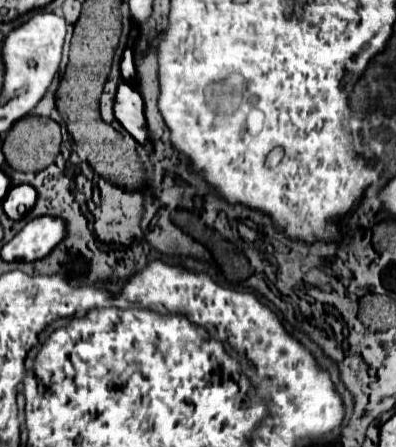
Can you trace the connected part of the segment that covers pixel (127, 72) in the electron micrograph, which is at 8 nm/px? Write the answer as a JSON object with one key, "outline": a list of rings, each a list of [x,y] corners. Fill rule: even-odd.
{"outline":[[[126,48],[124,54],[122,54],[122,60],[120,60],[120,74],[124,80],[134,80],[136,76],[136,70],[134,70],[134,54],[132,54],[132,48]]]}

